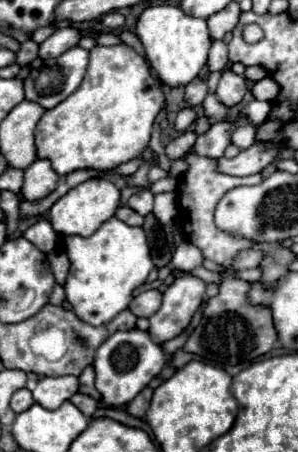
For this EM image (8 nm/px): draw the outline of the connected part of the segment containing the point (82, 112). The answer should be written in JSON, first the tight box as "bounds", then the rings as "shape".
{"bounds":[35,45,165,177],"shape":[[[95,45],[83,83],[57,107],[45,111],[35,129],[37,157],[49,159],[63,177],[77,169],[111,171],[139,157],[149,145],[153,123],[165,97],[145,59],[129,45]]]}

